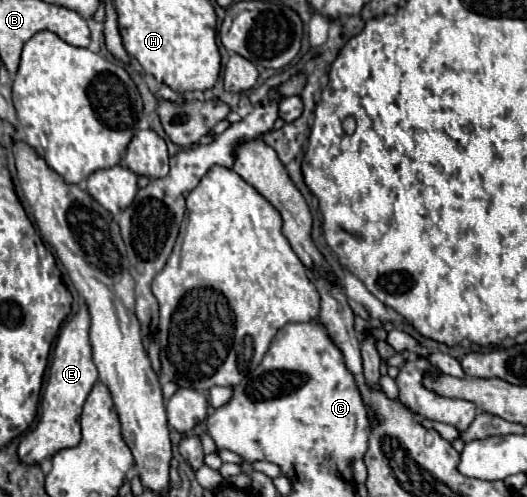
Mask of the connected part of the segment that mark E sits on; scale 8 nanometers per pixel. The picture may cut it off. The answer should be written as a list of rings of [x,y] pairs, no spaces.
[[[83,303],[77,315],[69,323],[65,323],[59,331],[55,351],[53,351],[53,363],[49,369],[47,389],[41,401],[41,419],[37,427],[31,429],[19,445],[19,457],[23,463],[41,463],[43,459],[53,457],[59,449],[75,447],[81,441],[79,415],[91,387],[97,383],[97,367],[91,359],[89,321],[91,317],[89,317],[87,305]]]

